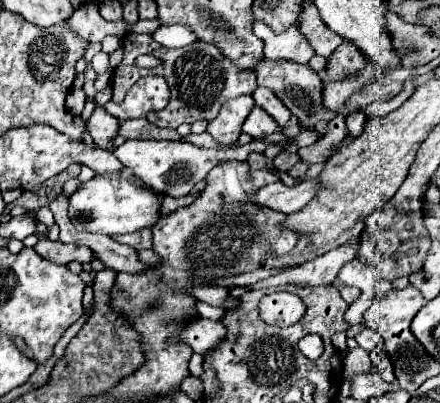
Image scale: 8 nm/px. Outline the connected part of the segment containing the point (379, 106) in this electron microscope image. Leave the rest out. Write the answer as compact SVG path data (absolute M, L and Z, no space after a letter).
M411 77L411 79L405 81L405 89L403 89L399 95L395 95L395 97L389 99L389 101L375 101L375 103L371 103L369 107L365 107L363 113L369 115L369 117L375 117L375 115L387 115L387 113L399 109L399 107L407 101L407 97L409 97L413 91L415 91L415 77Z

